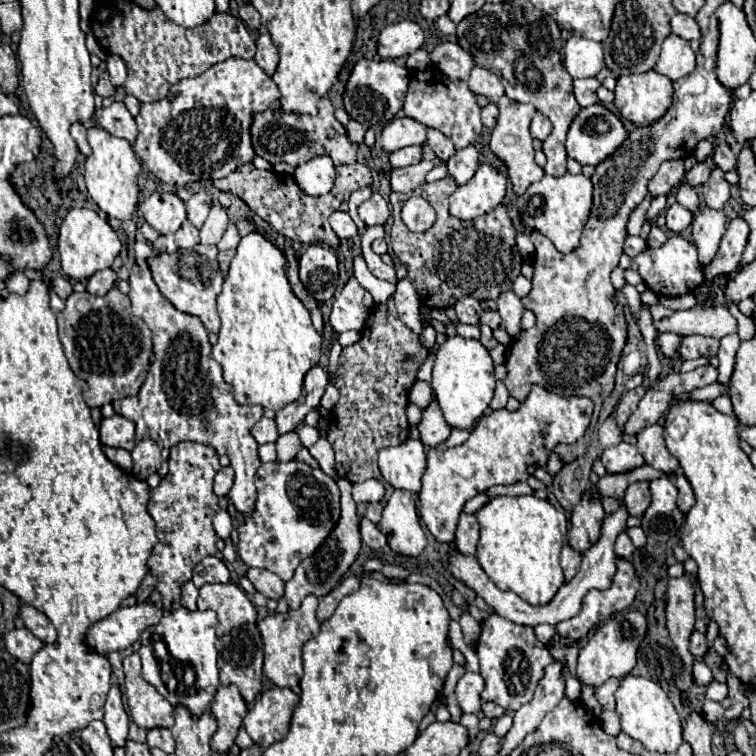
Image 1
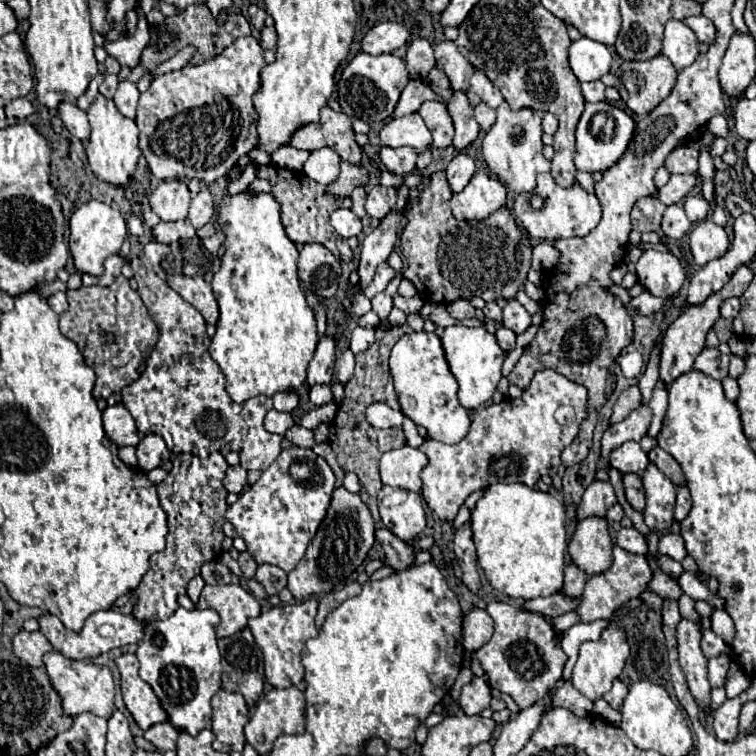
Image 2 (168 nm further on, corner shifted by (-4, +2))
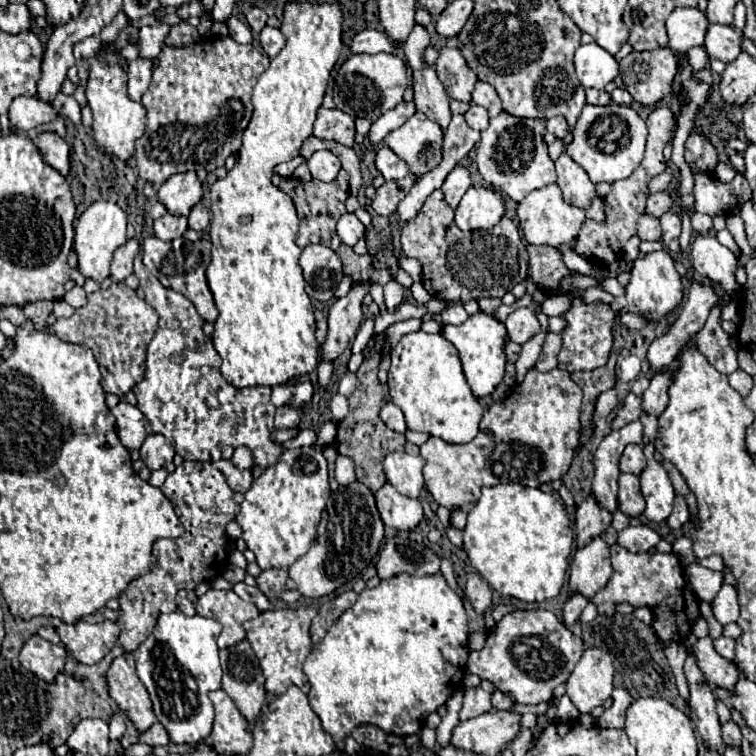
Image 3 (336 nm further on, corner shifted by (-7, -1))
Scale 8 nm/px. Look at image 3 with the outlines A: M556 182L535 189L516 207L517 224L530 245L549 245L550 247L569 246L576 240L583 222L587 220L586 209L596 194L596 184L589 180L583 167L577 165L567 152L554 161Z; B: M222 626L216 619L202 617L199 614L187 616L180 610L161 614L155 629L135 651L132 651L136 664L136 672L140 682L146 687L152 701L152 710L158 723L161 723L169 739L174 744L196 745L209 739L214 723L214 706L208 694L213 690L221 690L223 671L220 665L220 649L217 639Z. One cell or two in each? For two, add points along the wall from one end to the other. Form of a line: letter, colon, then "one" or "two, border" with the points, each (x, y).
A: two, border (556, 181), (562, 196), (568, 202), (577, 204), (585, 210)
B: one

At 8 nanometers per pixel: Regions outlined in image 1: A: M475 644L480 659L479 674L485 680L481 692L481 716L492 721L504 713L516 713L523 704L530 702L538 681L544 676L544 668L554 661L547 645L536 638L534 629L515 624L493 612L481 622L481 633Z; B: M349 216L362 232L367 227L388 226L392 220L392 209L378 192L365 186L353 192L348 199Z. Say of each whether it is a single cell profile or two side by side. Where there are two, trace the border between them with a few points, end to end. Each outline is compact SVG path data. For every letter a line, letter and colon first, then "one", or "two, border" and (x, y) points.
A: two, border (481, 701), (493, 700), (505, 712)
B: two, border (374, 192), (356, 209), (358, 216), (367, 226)

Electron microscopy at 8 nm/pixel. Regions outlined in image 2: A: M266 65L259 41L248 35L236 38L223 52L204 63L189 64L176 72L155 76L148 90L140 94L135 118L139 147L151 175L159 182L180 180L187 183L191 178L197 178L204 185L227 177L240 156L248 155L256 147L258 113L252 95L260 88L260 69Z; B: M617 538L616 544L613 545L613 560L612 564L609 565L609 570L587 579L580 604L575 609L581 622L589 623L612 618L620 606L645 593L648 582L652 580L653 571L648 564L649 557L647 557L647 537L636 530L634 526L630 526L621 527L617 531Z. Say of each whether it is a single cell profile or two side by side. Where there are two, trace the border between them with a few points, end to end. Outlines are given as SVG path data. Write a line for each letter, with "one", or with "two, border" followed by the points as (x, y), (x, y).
A: one
B: two, border (615, 545), (617, 544), (632, 553), (646, 555)

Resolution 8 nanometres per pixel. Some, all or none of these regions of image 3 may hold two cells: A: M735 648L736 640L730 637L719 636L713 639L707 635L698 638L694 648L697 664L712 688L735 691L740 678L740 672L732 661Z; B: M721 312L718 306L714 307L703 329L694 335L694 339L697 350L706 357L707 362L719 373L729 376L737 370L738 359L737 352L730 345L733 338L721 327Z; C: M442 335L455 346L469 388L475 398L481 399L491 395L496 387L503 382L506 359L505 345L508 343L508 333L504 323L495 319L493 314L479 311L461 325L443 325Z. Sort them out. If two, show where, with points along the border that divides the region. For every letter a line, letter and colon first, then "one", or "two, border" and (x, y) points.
A: two, border (714, 639), (712, 641), (714, 650), (731, 661)
B: one
C: one

